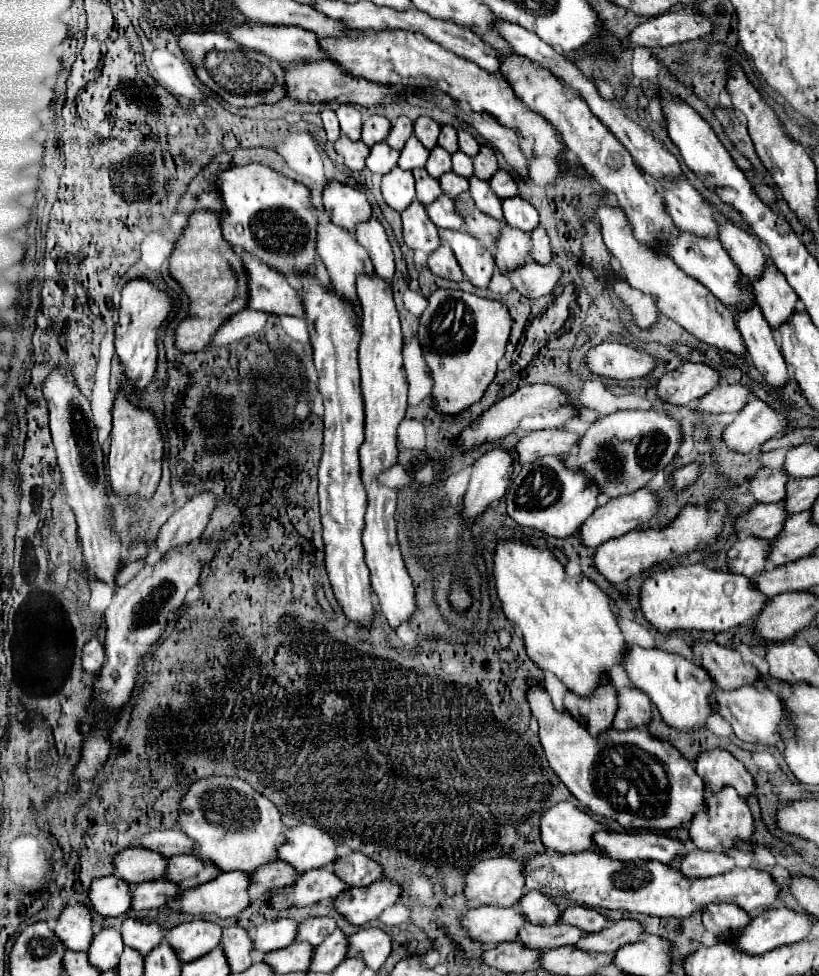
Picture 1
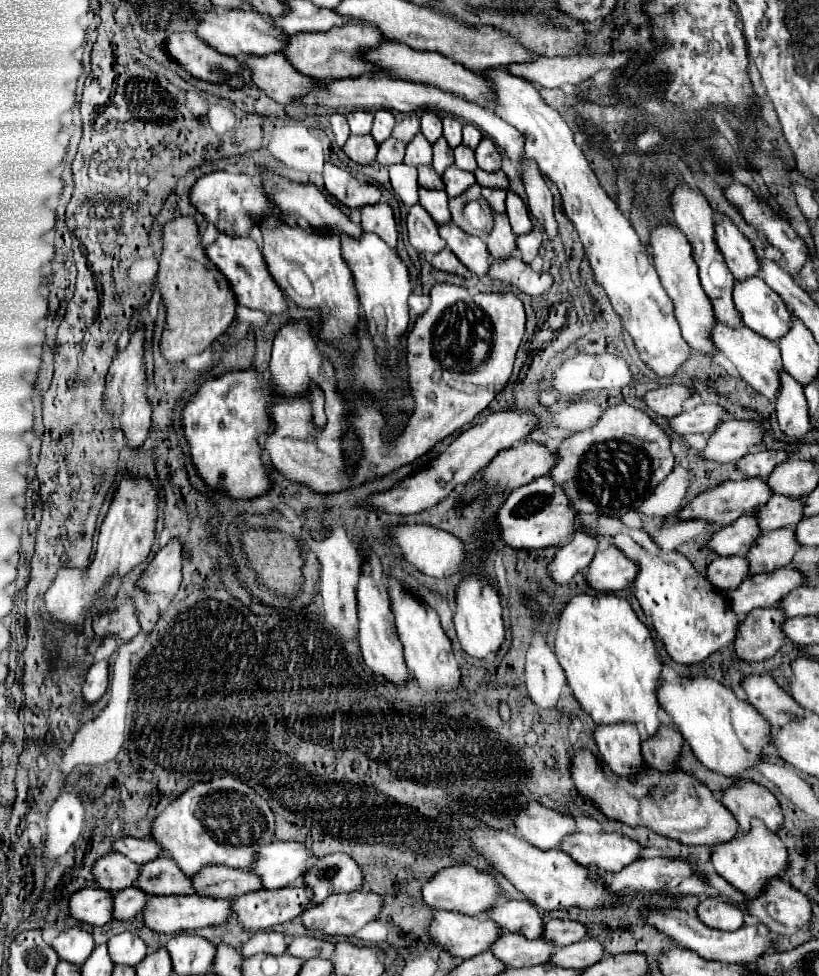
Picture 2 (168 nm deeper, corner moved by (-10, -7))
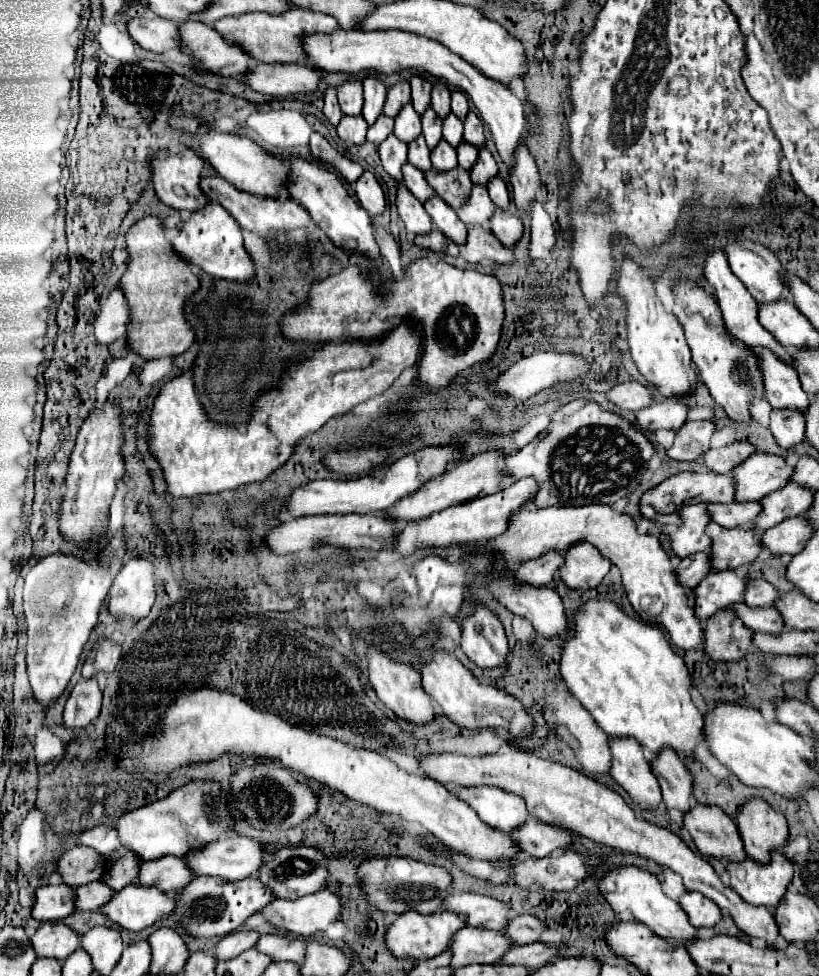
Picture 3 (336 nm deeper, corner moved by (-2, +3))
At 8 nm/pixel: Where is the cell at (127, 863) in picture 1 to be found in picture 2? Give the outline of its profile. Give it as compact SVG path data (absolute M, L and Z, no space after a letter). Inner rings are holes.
M110 852L94 864L94 876L102 888L110 892L120 892L130 888L138 880L140 864L130 862L130 858L120 852Z

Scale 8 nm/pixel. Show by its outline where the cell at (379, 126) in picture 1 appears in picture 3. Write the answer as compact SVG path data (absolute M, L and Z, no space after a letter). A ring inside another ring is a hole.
M366 76L362 80L364 86L364 108L362 108L362 116L368 124L374 124L374 120L380 116L384 100L386 100L386 86L380 78L376 76Z

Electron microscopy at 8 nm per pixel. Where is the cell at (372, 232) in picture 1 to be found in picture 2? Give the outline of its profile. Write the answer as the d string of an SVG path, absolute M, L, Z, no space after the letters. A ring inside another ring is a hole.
M380 202L380 206L366 206L362 210L362 230L368 234L378 234L392 250L396 250L398 230L388 204Z

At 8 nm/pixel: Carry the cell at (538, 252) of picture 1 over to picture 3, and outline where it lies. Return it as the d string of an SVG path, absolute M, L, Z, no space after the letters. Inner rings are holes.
M496 208L488 226L494 232L494 236L508 248L512 248L522 236L522 220L510 210Z

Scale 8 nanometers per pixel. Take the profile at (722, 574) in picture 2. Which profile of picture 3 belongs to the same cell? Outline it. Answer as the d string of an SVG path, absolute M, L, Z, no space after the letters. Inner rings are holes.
M704 552L682 558L678 562L678 566L674 568L678 584L682 584L684 588L698 586L698 580L702 580L702 576L708 572L710 572L710 564L708 564L708 554L704 554Z

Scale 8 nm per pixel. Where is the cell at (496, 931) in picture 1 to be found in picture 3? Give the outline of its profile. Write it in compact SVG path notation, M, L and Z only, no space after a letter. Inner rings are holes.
M404 912L388 926L384 942L388 952L396 958L434 958L446 950L446 940L450 940L450 936L454 936L454 932L462 926L462 916L454 916L450 912L434 912L430 916L418 916L418 912Z

